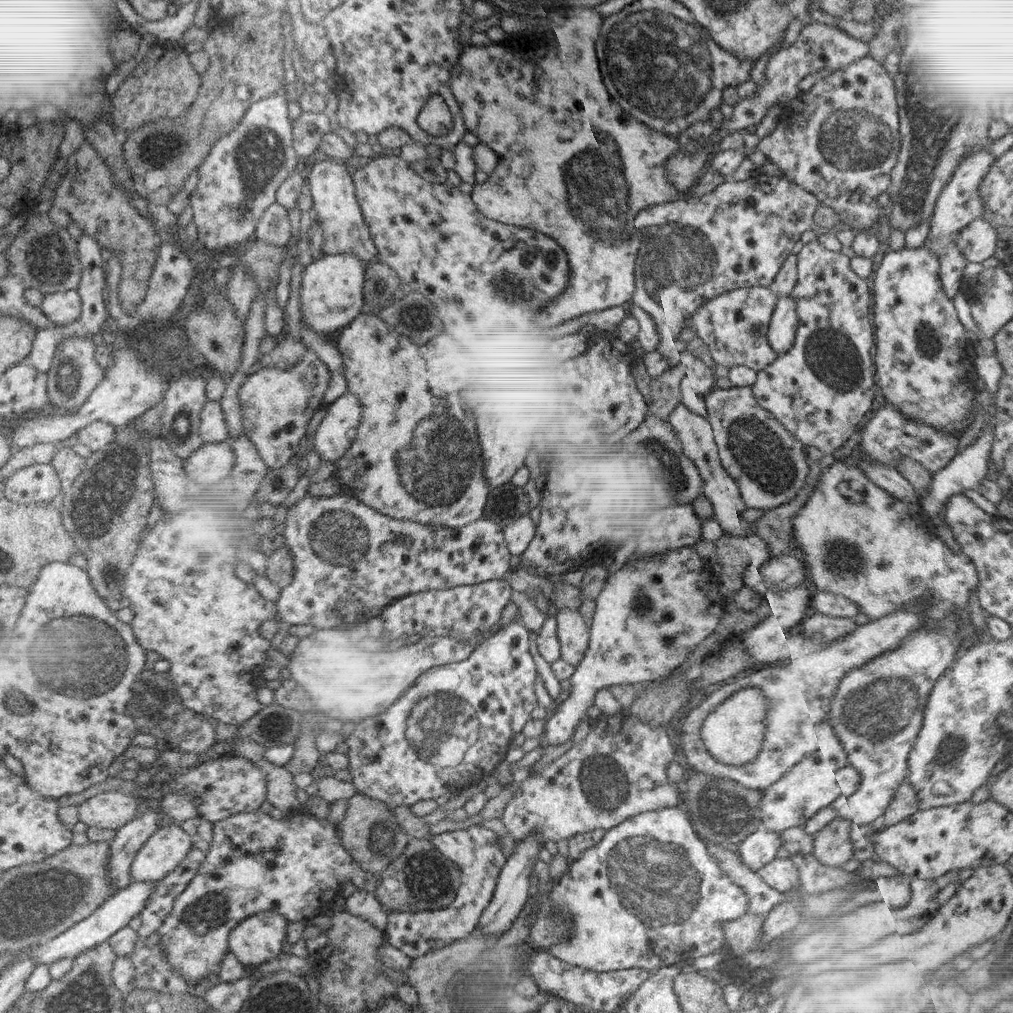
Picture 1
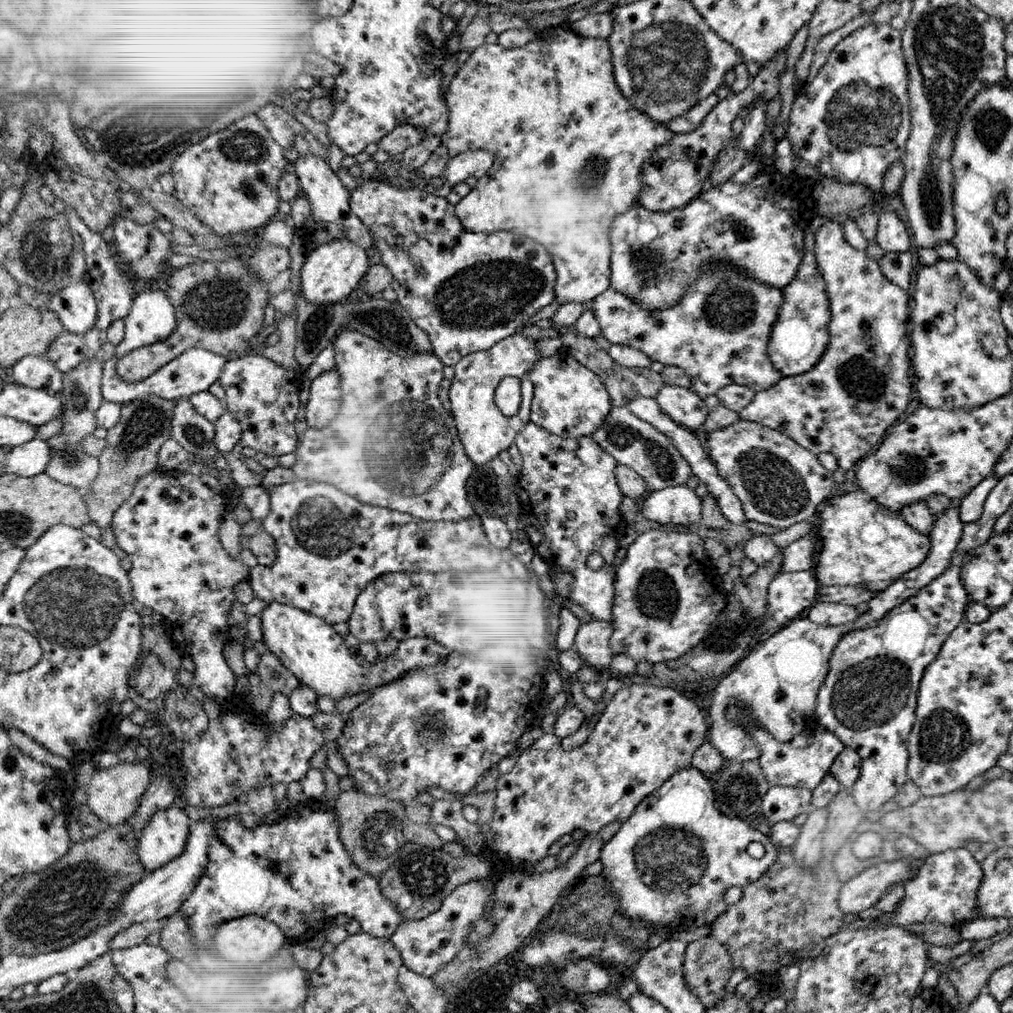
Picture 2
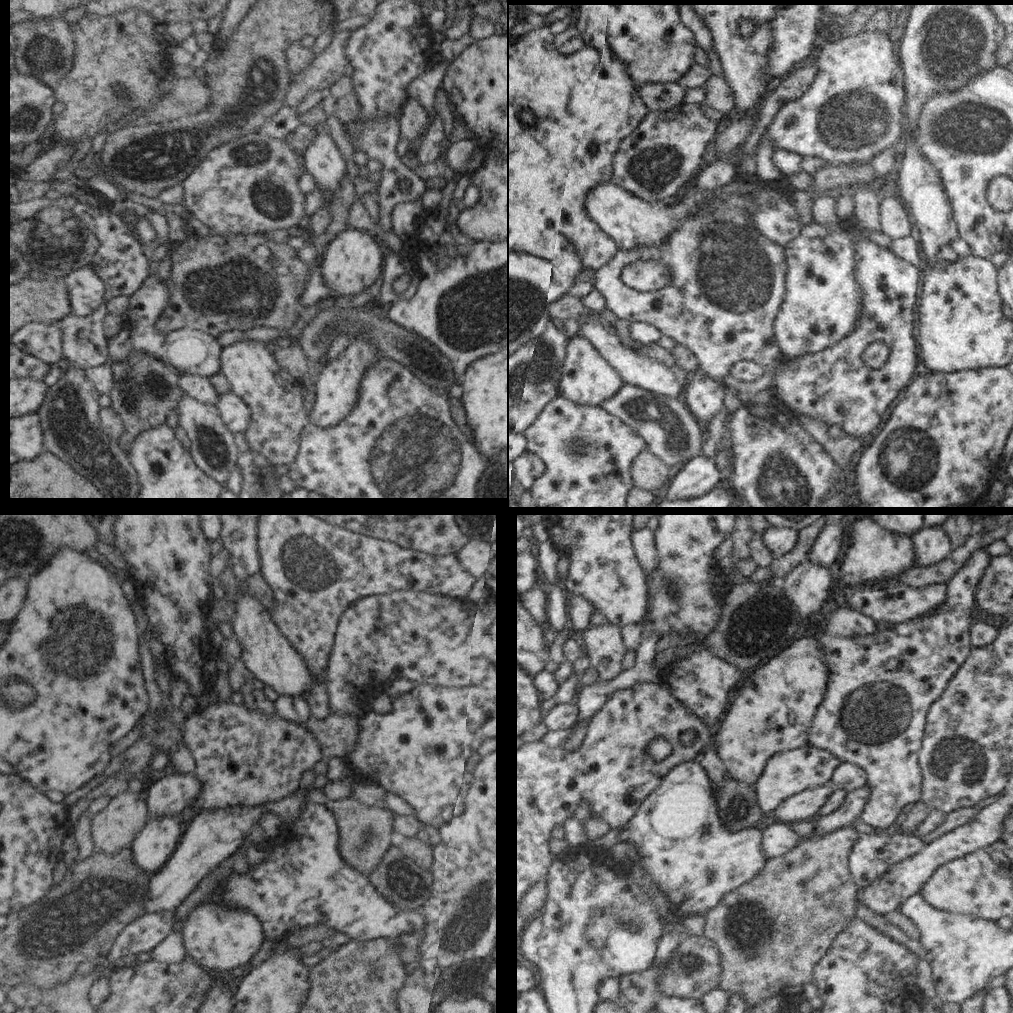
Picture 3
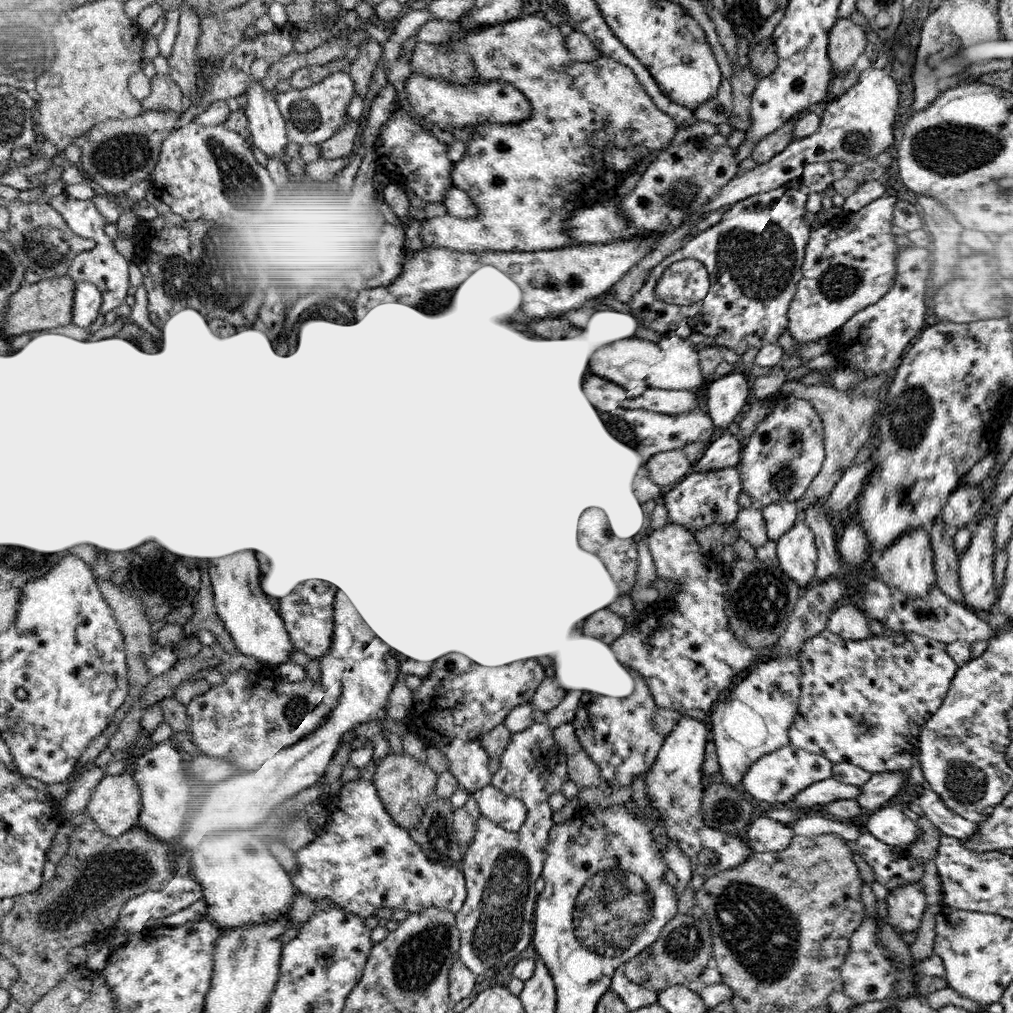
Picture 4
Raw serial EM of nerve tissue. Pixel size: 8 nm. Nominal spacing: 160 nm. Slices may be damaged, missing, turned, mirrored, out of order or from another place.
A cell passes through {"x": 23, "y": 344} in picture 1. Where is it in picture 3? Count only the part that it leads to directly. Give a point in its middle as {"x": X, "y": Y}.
{"x": 30, "y": 301}

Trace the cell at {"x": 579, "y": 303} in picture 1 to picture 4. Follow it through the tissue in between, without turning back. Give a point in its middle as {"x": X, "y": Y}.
{"x": 597, "y": 121}

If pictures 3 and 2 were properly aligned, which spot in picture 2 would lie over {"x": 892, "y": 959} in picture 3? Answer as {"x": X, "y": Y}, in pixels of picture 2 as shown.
{"x": 882, "y": 959}

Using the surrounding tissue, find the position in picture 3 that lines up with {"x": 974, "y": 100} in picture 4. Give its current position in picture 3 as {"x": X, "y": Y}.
{"x": 968, "y": 71}

